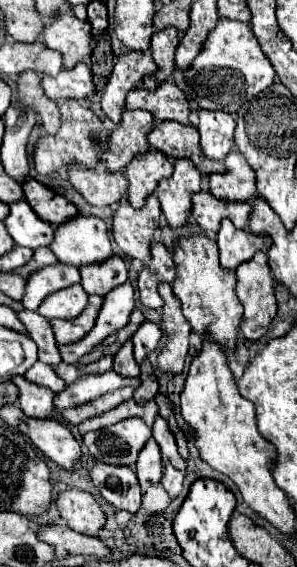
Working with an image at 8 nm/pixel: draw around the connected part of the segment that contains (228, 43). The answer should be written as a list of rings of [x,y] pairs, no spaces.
[[[220,17],[216,27],[208,33],[202,51],[196,55],[192,65],[184,69],[188,85],[188,97],[200,109],[220,109],[234,113],[244,101],[256,97],[268,85],[276,81],[276,71],[260,49],[252,29],[242,21]]]

